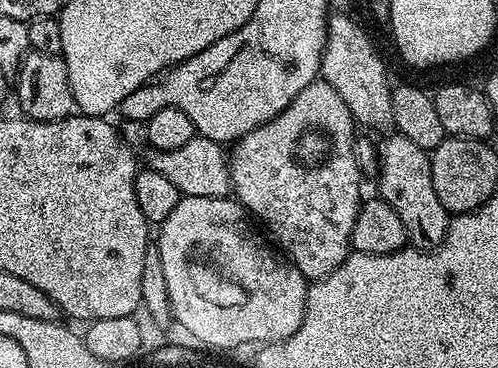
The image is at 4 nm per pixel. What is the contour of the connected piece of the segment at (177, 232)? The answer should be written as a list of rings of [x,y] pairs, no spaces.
[[[229,196],[182,197],[176,203],[172,215],[168,215],[168,219],[162,221],[156,233],[156,244],[160,251],[160,264],[164,267],[164,280],[168,283],[168,299],[170,300],[170,311],[173,320],[175,322],[179,321],[200,344],[207,345],[210,349],[238,349],[241,345],[248,344],[249,341],[258,341],[257,343],[277,343],[288,339],[292,335],[296,335],[296,331],[304,319],[308,279],[296,266],[290,264],[285,256],[275,252],[269,240],[266,240],[267,242],[261,241],[258,238],[257,231],[250,224],[252,224],[252,221],[246,210],[238,204],[237,200],[231,199]]]

